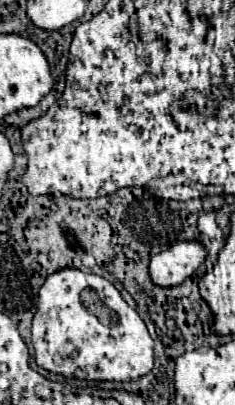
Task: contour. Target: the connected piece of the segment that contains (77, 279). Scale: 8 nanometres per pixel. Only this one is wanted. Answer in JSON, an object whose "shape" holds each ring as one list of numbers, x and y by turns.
{"shape":[[68,267,60,269,60,271,48,275,48,279,44,281,44,285,40,287,40,293,38,293,38,311,36,311,34,321,32,321,32,343,34,343,34,359,36,359,36,363,42,369,46,369,46,371,60,373,64,377,72,377,74,369,76,369,76,377,78,379,88,379,88,381,132,381,132,379,144,377,154,367,154,341,152,341,152,337,150,337,150,333,146,329,146,323,136,313,136,309,132,309,122,299,120,291,108,279,104,279,100,275,94,275,94,273,82,273,80,269,68,269]]}

